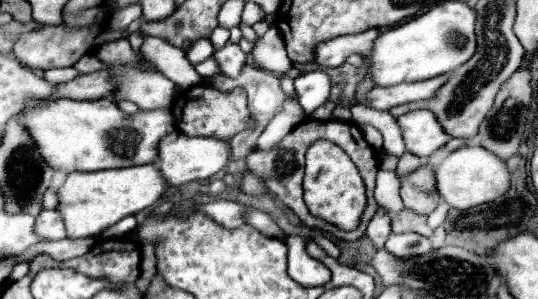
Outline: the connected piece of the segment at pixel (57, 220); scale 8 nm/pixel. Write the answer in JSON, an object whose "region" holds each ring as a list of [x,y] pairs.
{"region":[[[42,210],[36,218],[36,232],[46,240],[62,240],[66,238],[66,226],[62,224],[62,216],[58,210]]]}

